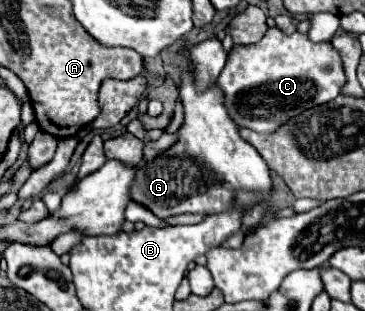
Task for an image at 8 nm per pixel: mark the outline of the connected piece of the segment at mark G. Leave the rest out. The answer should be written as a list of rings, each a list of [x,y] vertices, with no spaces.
[[[185,70],[177,90],[185,114],[177,142],[155,160],[139,164],[137,180],[133,182],[133,202],[151,208],[151,212],[163,220],[179,214],[223,212],[233,206],[235,192],[239,190],[267,192],[265,188],[271,184],[269,168],[257,150],[239,136],[239,128],[225,108],[223,92],[217,88],[217,82],[199,92],[193,70]]]

